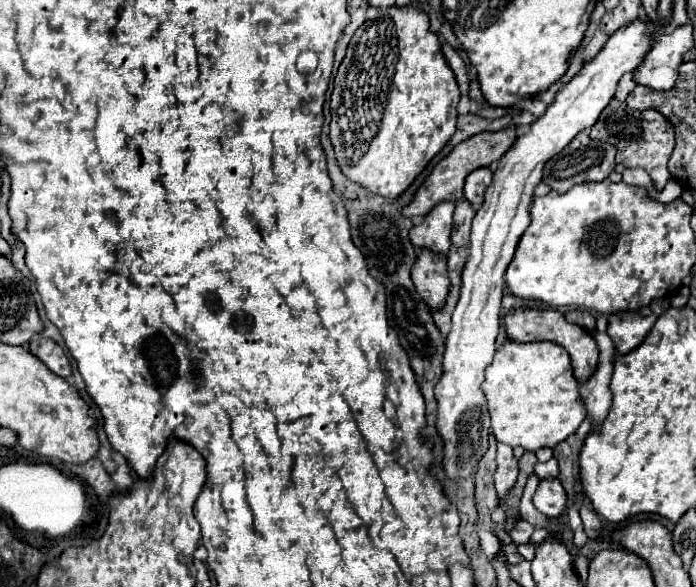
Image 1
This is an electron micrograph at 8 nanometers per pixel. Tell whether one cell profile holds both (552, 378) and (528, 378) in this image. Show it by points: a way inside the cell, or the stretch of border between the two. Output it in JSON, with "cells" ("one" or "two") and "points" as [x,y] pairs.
{"cells":"one","points":[[540,375]]}

